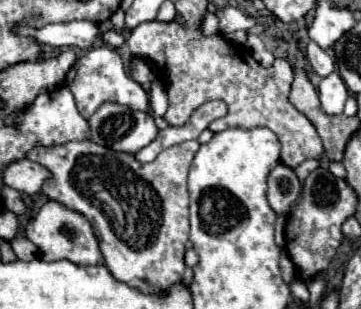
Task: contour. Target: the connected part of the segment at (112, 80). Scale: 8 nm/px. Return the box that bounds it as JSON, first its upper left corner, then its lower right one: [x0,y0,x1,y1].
[65,47,149,119]

